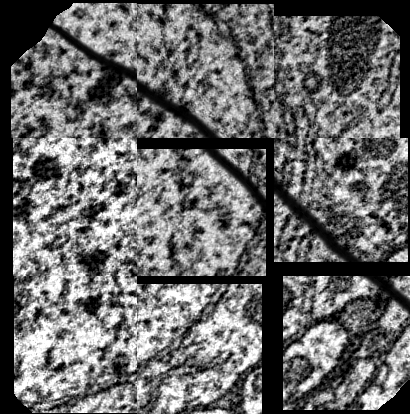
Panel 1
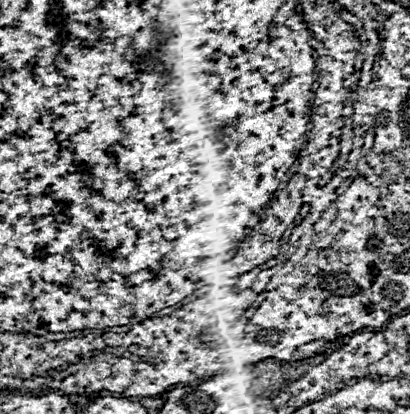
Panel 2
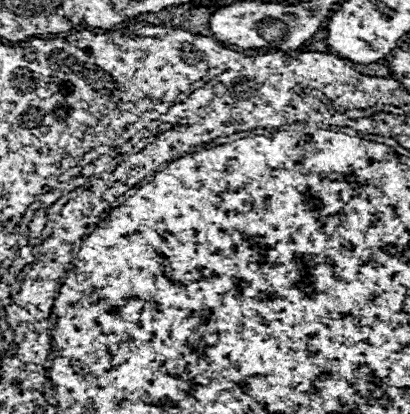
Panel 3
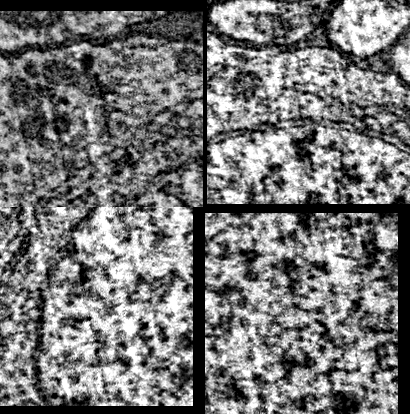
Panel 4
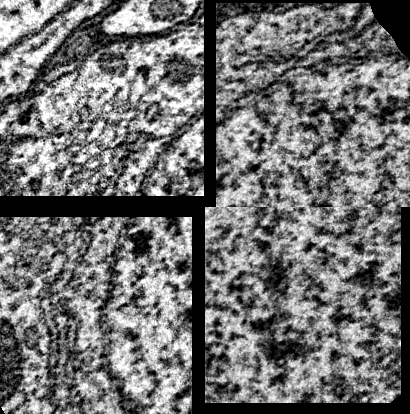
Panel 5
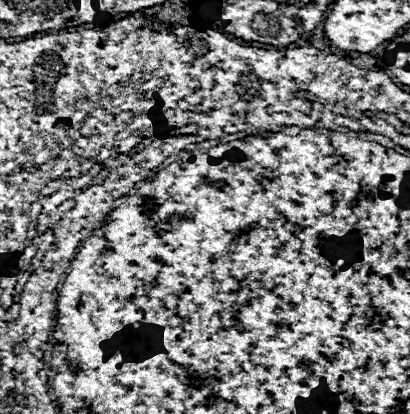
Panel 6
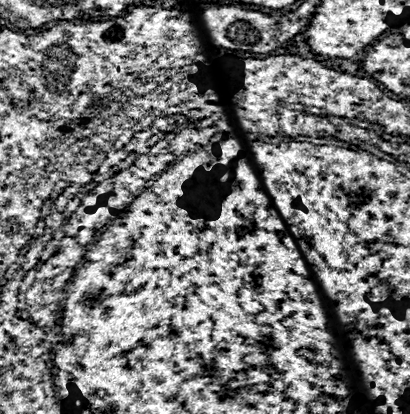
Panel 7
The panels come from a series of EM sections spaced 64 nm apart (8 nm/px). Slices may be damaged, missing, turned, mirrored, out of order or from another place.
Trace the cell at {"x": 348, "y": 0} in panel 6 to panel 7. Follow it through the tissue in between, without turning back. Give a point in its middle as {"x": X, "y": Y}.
{"x": 347, "y": 22}

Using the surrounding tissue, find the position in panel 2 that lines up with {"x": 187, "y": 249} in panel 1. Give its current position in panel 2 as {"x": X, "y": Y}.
{"x": 173, "y": 243}

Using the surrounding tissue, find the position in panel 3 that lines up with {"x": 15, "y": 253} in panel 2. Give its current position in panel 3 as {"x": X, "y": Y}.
{"x": 399, "y": 232}

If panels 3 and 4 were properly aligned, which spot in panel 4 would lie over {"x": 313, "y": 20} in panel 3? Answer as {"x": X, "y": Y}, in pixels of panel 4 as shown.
{"x": 314, "y": 17}

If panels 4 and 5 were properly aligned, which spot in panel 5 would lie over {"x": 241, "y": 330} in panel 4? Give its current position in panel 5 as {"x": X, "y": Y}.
{"x": 297, "y": 271}

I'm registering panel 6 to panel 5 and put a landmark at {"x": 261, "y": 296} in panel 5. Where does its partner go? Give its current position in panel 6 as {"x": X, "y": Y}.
{"x": 211, "y": 327}

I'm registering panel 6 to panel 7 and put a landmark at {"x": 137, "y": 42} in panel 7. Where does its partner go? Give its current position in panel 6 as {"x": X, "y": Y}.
{"x": 120, "y": 50}

